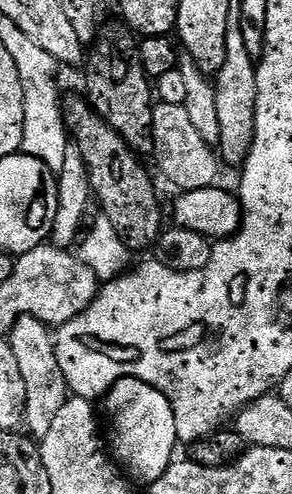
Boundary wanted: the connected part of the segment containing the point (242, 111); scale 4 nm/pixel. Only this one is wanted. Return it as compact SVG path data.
M234 29L231 30L230 36L228 37L228 57L224 61L224 65L222 66L221 71L217 72L216 75L216 102L219 109L219 125L218 128L220 130L220 140L222 139L222 151L220 147L220 155L223 160L231 159L232 162L238 163L238 165L245 164L250 150L254 147L254 134L255 127L257 125L257 113L258 113L258 63L256 62L255 52L250 48L249 45L246 44L244 37L242 36L241 30Z

